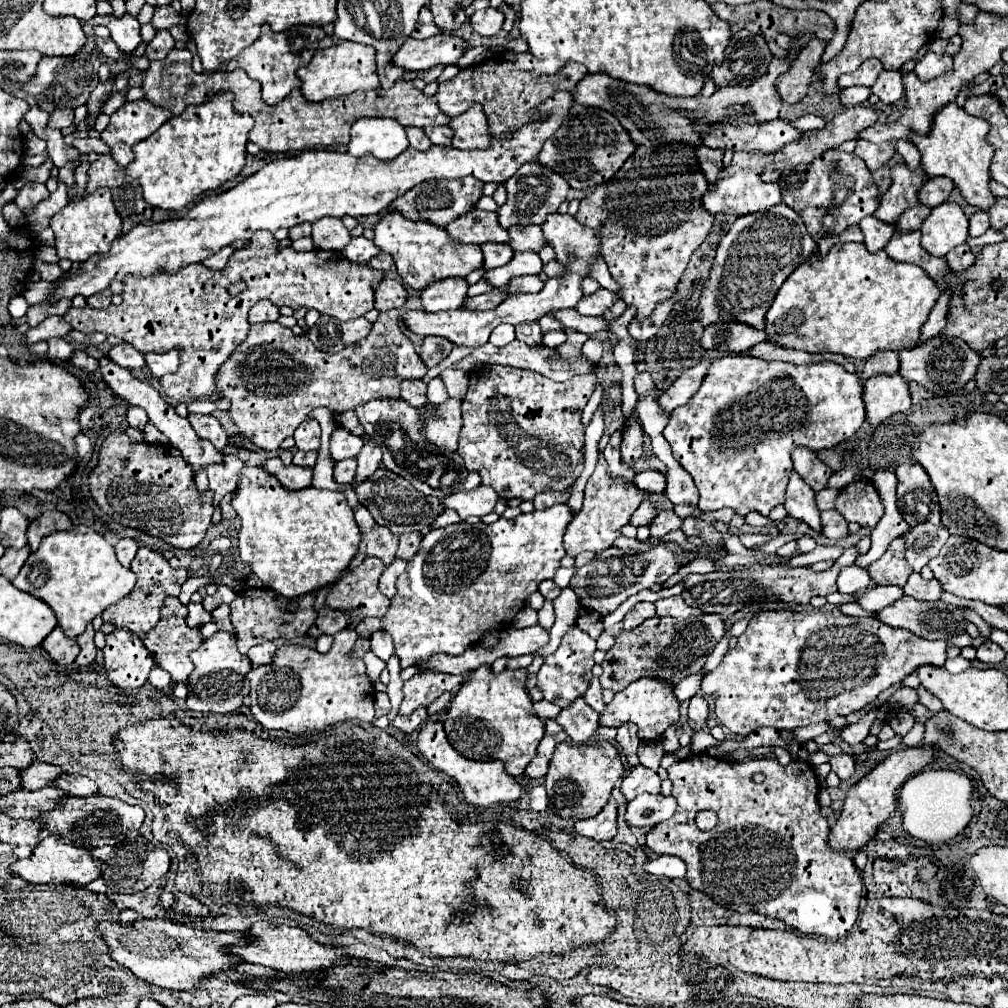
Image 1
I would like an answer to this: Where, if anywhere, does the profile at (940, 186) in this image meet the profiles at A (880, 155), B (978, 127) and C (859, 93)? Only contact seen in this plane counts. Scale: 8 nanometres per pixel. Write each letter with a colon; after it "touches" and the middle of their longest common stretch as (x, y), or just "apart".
A: apart
B: touches (946, 177)
C: apart

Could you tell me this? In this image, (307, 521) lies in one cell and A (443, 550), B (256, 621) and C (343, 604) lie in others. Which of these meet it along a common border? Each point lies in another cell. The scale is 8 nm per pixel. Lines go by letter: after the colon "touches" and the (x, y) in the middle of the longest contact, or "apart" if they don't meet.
A: apart
B: touches (284, 596)
C: touches (340, 577)

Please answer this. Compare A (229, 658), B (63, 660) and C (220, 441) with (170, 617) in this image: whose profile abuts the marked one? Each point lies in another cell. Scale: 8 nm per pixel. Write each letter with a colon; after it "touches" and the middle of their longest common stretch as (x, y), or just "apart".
A: touches (191, 660)
B: apart
C: apart

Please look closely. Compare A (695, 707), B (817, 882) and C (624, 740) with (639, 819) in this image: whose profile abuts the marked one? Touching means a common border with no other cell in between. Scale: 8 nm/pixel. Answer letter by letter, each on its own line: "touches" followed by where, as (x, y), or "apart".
A: apart
B: touches (670, 816)
C: apart

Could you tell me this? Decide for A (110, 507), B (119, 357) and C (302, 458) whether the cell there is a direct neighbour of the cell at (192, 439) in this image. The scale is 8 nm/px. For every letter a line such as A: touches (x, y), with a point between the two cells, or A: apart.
A: touches (183, 457)
B: touches (117, 364)
C: apart

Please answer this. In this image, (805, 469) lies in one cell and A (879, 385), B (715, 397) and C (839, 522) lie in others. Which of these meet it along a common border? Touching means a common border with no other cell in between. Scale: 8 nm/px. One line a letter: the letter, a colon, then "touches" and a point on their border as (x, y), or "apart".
A: apart
B: touches (799, 447)
C: apart

